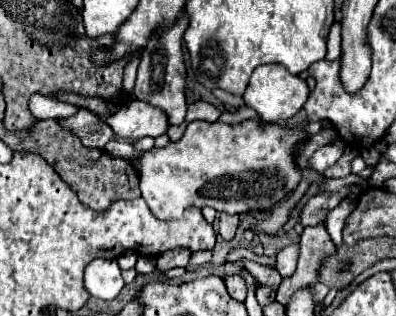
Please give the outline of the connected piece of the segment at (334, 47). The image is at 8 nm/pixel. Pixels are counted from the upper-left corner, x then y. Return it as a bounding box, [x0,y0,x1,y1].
[325,22,341,61]

